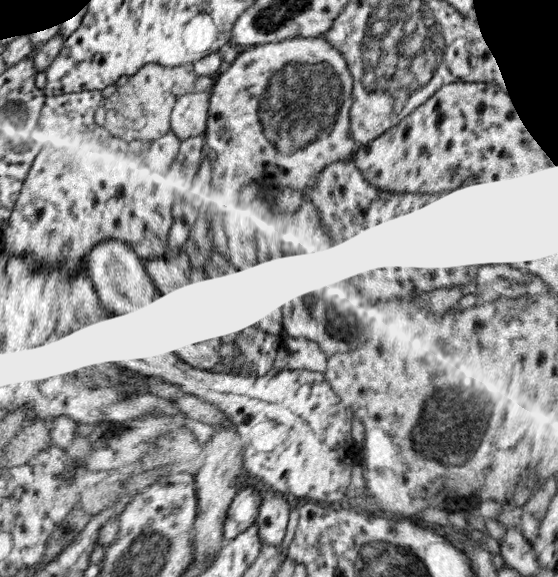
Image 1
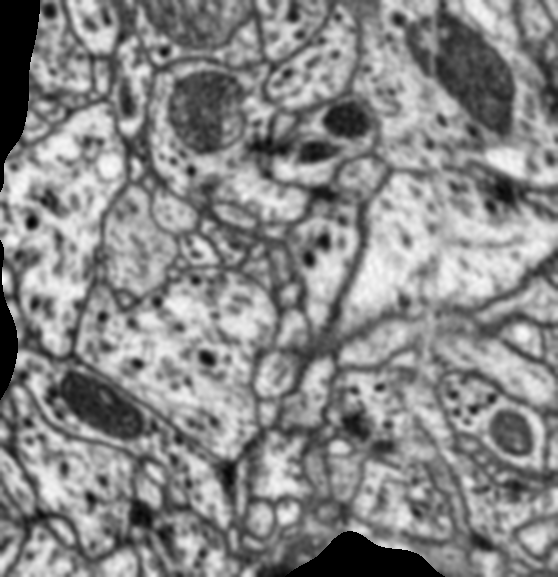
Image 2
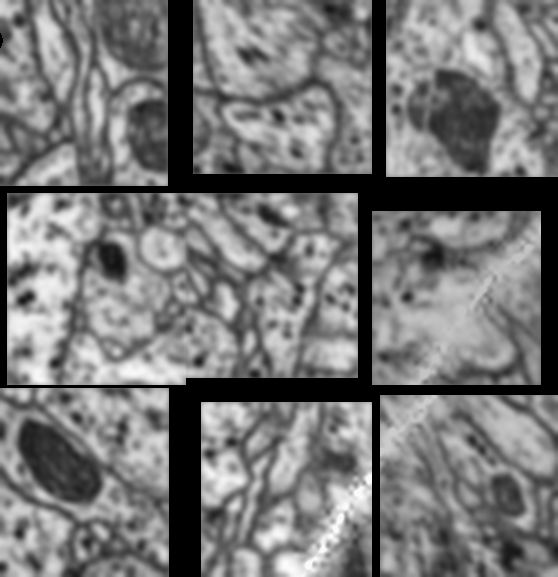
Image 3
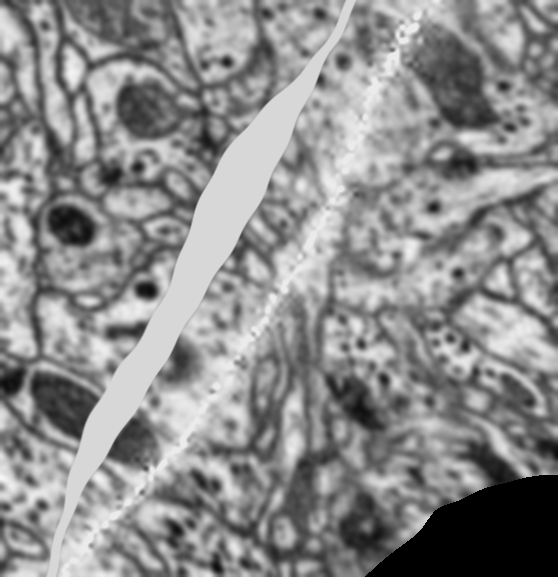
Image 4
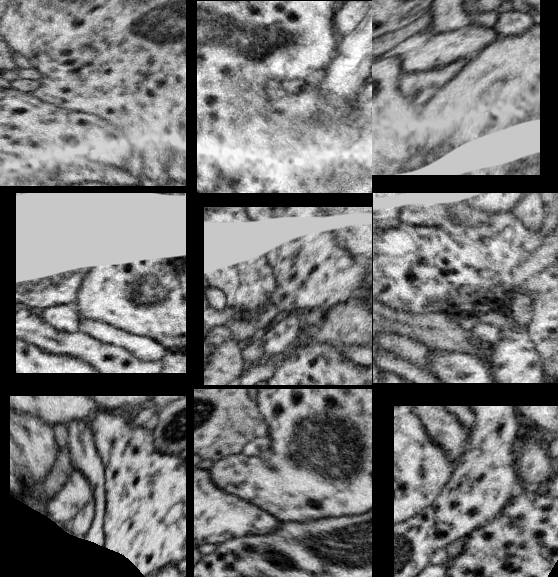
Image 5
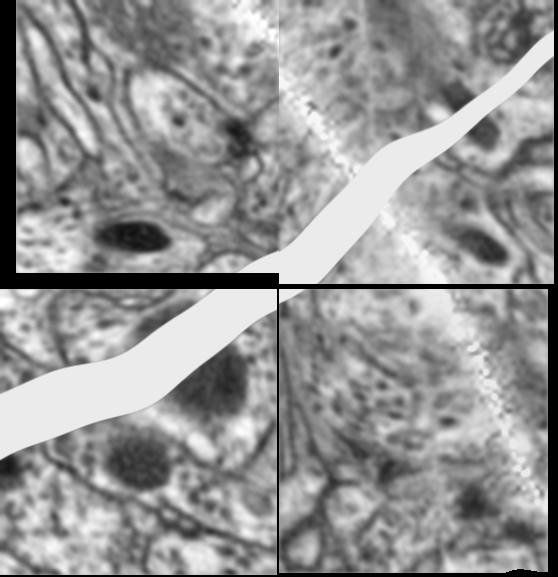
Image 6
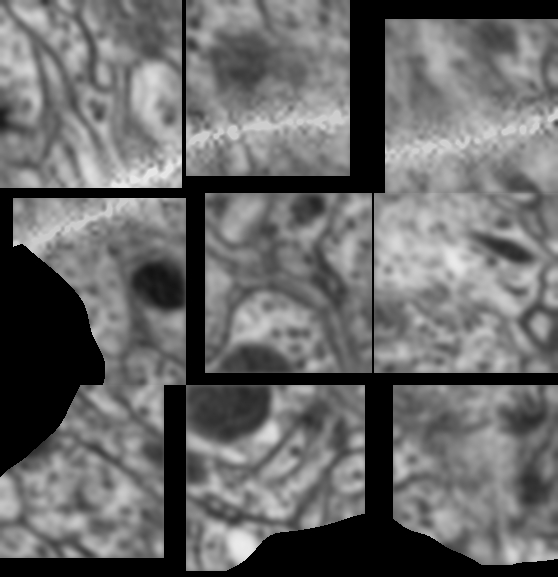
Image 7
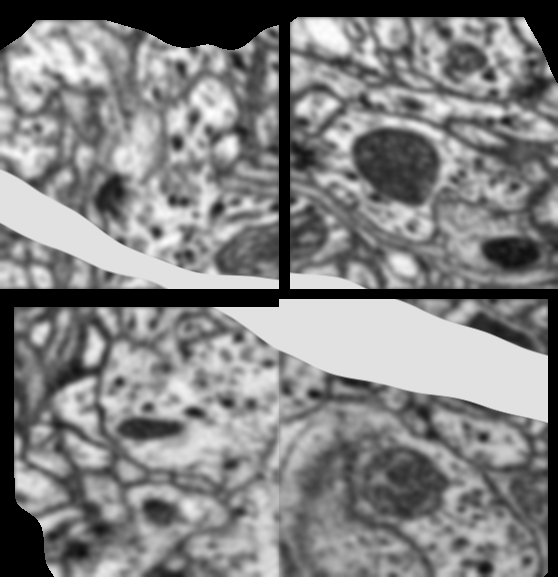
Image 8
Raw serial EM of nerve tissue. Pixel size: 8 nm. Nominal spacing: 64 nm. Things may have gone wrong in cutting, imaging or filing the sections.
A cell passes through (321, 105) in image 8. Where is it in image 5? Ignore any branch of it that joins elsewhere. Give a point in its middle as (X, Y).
(445, 429)

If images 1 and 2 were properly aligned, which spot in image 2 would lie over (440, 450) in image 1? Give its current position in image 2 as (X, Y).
(496, 90)

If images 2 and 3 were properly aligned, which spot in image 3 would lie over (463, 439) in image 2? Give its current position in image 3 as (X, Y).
(461, 488)

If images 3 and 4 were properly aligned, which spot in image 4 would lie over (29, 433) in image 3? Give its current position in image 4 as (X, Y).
(40, 381)

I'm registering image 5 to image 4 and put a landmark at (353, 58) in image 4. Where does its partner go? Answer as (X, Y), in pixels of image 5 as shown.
(146, 67)

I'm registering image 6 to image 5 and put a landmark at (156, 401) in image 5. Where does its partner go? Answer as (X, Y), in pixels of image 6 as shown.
(142, 203)

